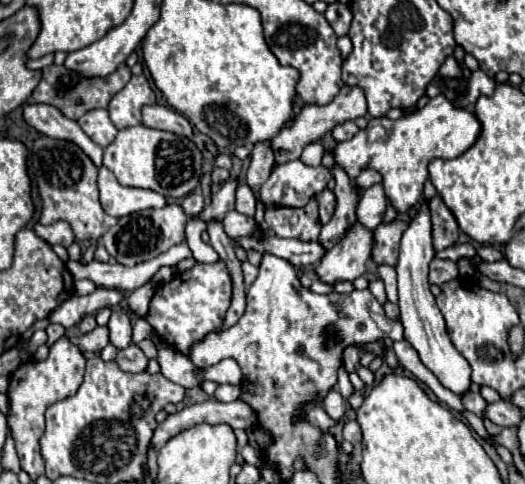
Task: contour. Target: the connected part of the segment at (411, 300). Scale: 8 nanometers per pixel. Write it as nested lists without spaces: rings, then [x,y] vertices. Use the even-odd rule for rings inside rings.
[[[426,202],[420,204],[418,214],[408,224],[402,242],[400,242],[400,260],[396,264],[398,272],[398,306],[400,306],[400,322],[404,326],[404,340],[412,344],[412,348],[418,352],[422,364],[440,380],[444,388],[458,394],[460,398],[470,390],[470,364],[466,364],[466,358],[454,348],[454,344],[448,338],[444,316],[440,314],[438,306],[434,304],[434,296],[430,294],[428,284],[428,264],[434,258],[434,246],[432,246],[432,222],[430,222],[430,208]]]

